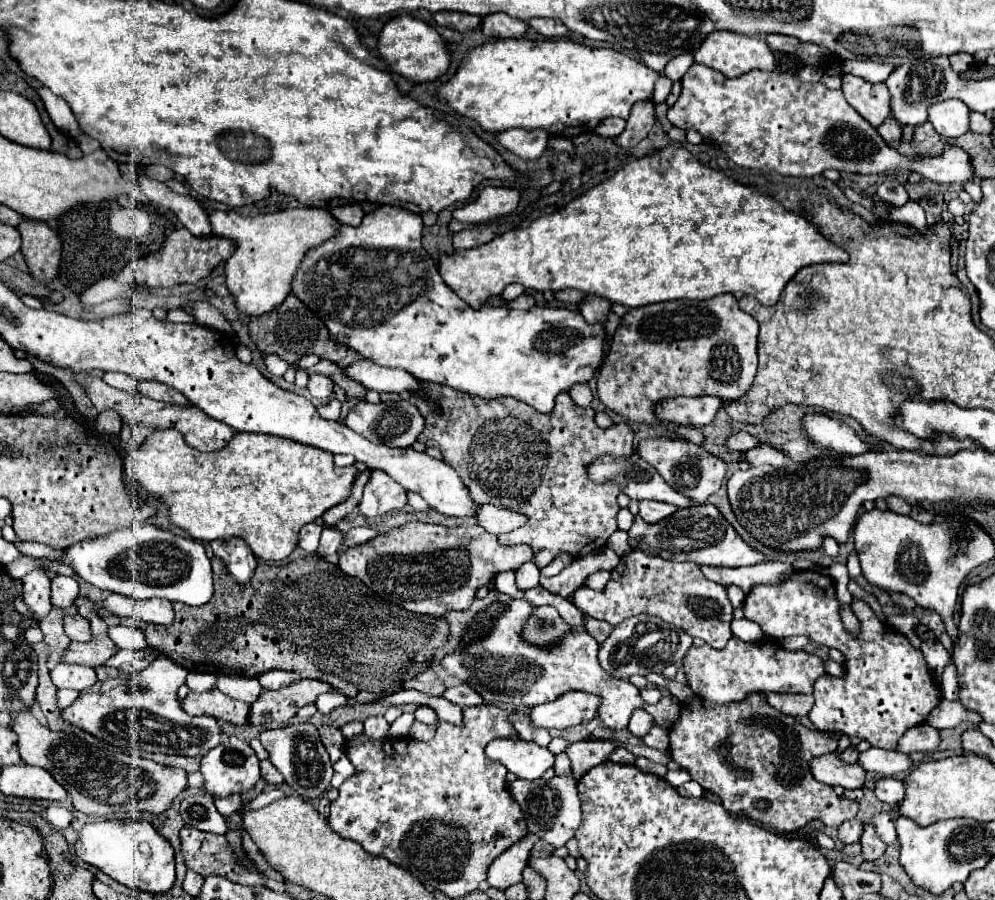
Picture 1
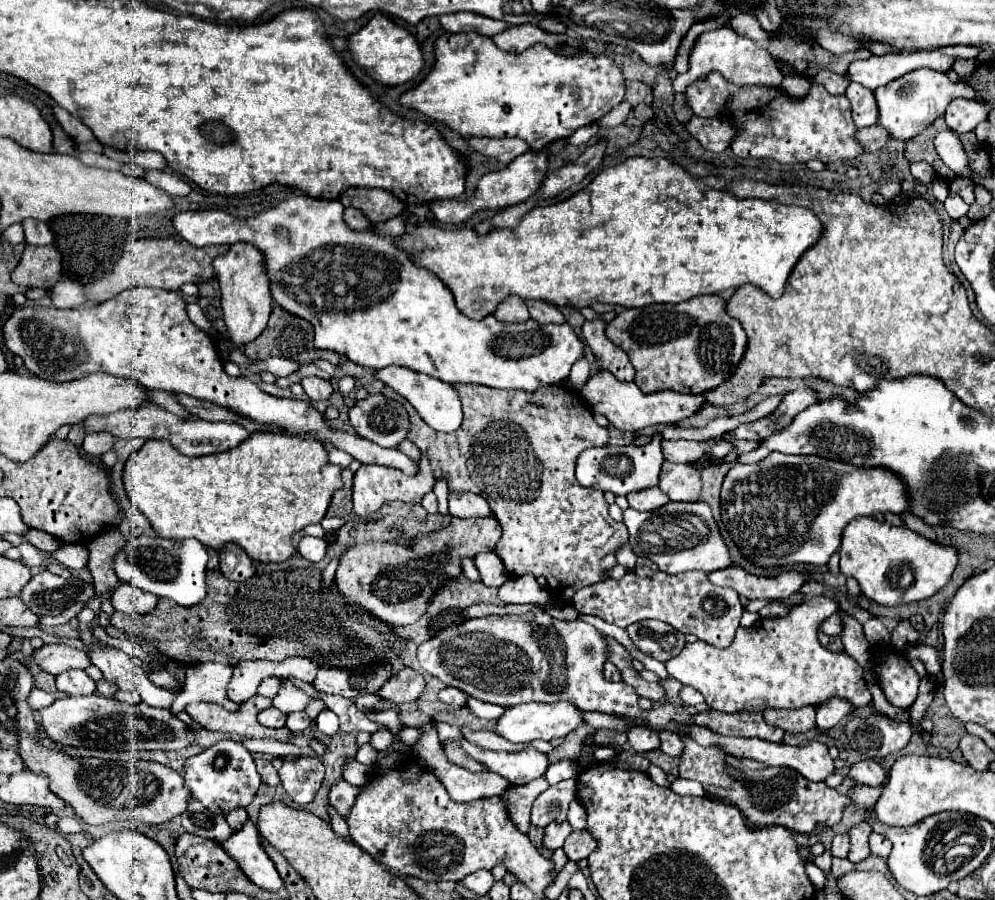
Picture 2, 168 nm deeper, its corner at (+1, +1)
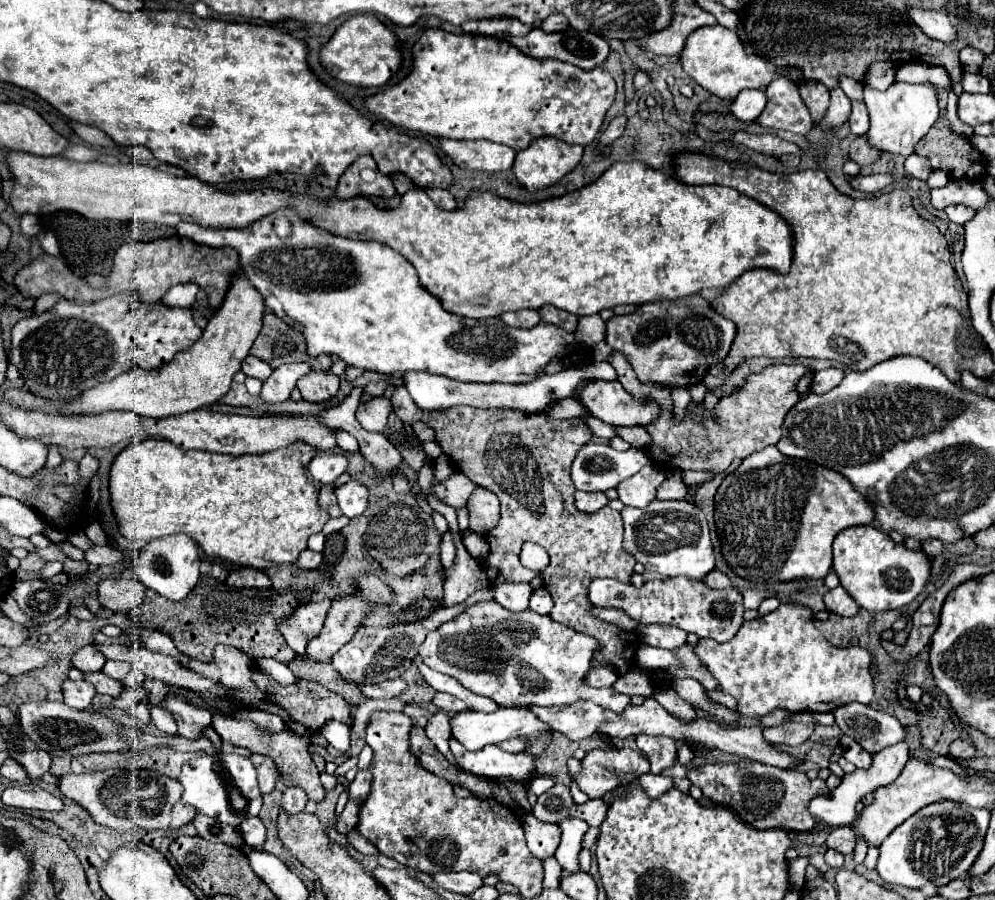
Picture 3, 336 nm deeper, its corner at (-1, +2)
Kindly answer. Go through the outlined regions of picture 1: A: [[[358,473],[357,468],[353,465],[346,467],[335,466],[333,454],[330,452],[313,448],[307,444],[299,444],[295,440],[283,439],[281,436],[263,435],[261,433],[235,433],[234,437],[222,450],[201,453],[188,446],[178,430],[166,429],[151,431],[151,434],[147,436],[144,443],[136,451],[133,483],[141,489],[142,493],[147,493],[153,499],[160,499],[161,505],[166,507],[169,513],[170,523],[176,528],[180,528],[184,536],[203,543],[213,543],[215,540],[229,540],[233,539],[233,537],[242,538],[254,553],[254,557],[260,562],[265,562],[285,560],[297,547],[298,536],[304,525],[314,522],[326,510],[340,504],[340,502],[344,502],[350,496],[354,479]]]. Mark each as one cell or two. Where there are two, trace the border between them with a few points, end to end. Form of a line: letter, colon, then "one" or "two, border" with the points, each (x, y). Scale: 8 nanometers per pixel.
A: one

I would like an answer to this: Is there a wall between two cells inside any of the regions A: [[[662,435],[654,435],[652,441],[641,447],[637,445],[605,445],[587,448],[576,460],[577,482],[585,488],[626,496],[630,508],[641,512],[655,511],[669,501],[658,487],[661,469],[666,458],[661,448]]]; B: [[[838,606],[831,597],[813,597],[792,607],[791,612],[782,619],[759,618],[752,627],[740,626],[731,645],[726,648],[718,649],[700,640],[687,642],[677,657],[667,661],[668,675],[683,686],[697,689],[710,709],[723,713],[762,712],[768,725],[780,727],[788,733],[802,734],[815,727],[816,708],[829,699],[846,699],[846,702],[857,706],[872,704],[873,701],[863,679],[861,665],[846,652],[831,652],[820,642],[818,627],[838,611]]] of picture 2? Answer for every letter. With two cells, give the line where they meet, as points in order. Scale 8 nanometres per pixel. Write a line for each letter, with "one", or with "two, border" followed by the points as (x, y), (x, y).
A: two, border (657, 486), (636, 490), (626, 496)
B: two, border (816, 707), (811, 705), (800, 706), (796, 709), (768, 707), (762, 712)

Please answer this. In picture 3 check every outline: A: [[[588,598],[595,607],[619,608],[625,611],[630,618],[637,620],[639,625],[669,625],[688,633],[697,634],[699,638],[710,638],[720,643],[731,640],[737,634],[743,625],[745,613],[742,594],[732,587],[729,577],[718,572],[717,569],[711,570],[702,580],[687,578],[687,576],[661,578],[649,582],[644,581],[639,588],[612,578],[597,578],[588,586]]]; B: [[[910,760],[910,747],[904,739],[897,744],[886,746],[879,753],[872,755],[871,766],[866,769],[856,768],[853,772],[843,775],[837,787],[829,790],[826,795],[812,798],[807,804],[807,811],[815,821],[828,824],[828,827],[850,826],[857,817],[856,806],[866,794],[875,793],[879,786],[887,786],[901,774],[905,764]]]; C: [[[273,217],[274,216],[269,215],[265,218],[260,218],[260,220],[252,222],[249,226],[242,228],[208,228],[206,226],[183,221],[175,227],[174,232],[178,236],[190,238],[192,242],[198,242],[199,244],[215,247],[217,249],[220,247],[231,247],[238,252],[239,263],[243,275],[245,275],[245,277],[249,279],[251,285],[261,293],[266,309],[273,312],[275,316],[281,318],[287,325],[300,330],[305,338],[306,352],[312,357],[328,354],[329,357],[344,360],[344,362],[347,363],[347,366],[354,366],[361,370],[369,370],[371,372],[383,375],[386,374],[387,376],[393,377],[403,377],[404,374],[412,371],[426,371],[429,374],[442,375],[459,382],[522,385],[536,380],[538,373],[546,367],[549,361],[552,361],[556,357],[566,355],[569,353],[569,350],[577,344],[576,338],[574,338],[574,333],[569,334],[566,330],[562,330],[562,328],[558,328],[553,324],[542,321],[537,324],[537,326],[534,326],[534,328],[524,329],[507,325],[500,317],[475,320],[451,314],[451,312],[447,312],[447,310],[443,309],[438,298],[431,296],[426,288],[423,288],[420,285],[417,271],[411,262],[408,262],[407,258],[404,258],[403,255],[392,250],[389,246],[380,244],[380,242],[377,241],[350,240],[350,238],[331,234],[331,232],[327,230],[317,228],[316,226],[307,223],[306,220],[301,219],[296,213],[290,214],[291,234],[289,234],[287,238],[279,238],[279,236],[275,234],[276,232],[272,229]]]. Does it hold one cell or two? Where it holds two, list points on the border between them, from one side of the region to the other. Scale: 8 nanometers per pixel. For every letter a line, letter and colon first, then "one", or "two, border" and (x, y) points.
A: two, border (701, 581), (711, 588), (731, 587)
B: one
C: one

